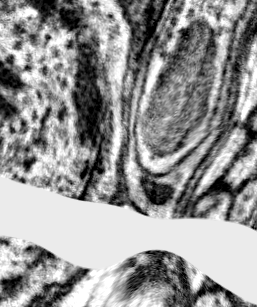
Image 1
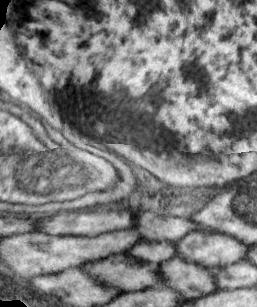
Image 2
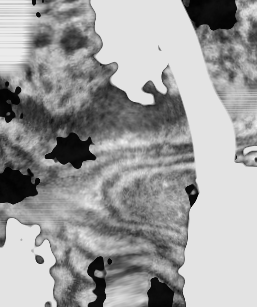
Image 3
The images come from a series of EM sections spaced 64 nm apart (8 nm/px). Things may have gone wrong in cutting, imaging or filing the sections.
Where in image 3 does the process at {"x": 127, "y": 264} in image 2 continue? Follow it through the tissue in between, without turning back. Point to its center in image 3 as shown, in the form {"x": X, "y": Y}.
{"x": 136, "y": 291}

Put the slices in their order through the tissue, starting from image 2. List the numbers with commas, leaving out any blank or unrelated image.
2, 3, 1

